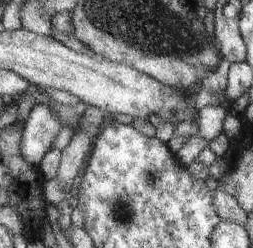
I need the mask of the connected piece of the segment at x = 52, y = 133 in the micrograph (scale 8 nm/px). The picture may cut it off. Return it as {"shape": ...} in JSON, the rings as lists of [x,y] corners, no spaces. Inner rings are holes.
{"shape":[[[34,106],[30,118],[26,120],[22,154],[26,162],[40,170],[42,158],[54,148],[56,138],[60,136],[60,122],[56,120],[50,106]]]}

